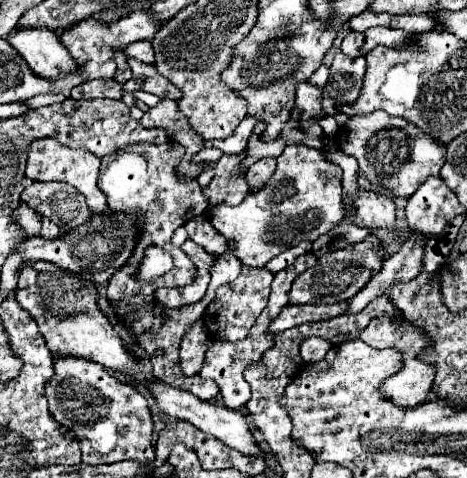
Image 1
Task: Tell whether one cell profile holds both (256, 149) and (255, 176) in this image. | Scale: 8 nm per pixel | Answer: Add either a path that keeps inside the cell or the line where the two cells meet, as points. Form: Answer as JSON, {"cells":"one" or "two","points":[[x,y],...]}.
{"cells":"two","points":[[246,170],[250,168],[252,164],[255,164],[258,160],[261,160],[262,158],[277,157]]}

